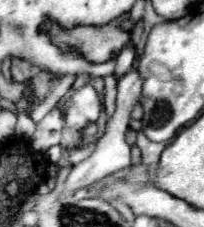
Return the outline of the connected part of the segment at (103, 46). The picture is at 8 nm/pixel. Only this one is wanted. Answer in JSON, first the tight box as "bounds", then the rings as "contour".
{"bounds":[44,17,130,63],"contour":[[[120,17],[120,21],[112,21],[112,25],[104,25],[104,29],[80,27],[80,29],[72,29],[72,31],[68,31],[68,33],[56,29],[56,25],[52,25],[52,23],[46,23],[44,29],[52,35],[52,39],[54,39],[58,45],[62,45],[62,47],[66,47],[66,45],[74,45],[86,59],[90,59],[90,61],[94,61],[94,63],[102,63],[102,61],[106,61],[106,59],[110,59],[110,57],[116,57],[116,55],[120,53],[120,49],[126,45],[126,41],[130,39],[130,33],[120,29],[122,21],[124,21],[124,17]]]}

